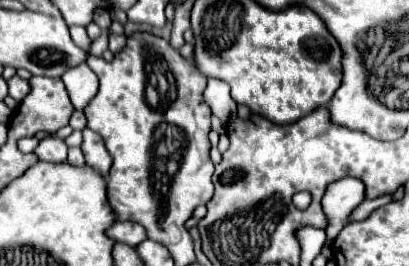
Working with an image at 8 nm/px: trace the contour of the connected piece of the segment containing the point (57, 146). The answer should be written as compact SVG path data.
M50 136L50 138L44 138L44 140L38 144L36 154L38 154L38 158L44 160L44 162L62 164L62 162L66 162L68 148L66 148L64 140L60 140L58 136Z

